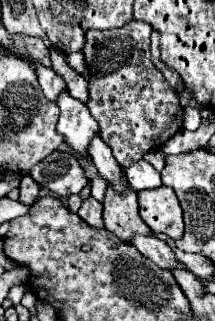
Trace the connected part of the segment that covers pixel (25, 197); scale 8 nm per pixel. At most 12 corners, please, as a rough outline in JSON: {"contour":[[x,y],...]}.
{"contour":[[30,174],[20,180],[20,202],[34,204],[40,186]]}

